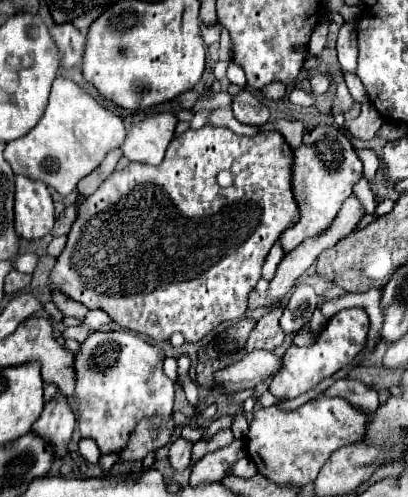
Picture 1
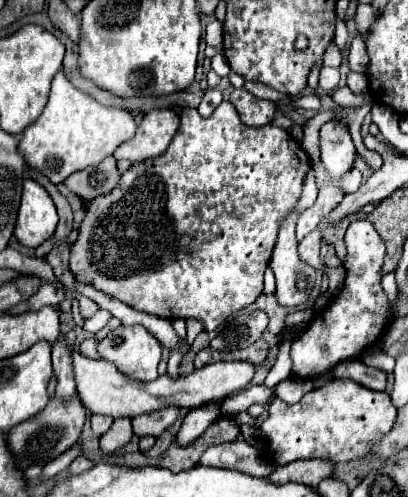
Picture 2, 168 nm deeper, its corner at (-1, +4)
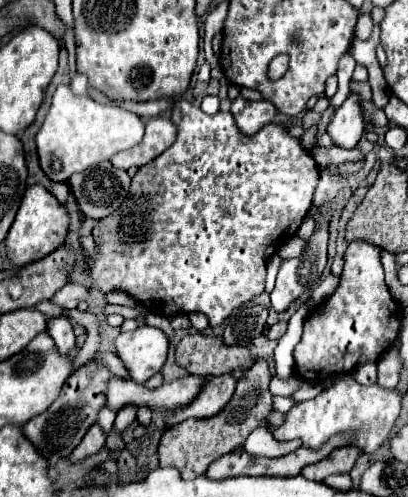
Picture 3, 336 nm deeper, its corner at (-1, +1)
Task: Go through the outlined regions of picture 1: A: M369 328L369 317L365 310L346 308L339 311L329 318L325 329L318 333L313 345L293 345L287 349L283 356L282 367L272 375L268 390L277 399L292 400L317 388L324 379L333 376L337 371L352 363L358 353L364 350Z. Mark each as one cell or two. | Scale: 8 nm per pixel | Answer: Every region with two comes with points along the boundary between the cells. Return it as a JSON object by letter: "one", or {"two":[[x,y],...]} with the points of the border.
{"A":"one"}

